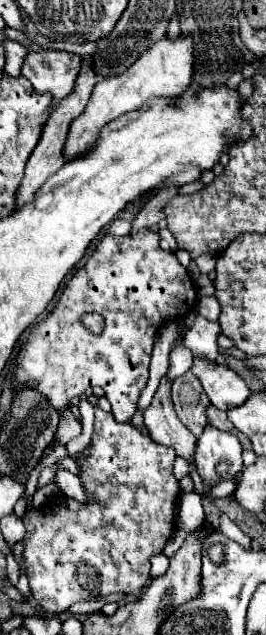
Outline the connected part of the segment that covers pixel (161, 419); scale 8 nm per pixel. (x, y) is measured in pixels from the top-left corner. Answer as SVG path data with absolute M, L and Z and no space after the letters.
M167 377L161 381L151 405L143 411L145 427L149 429L149 437L165 447L175 449L177 457L185 461L193 461L195 455L195 435L179 421L173 403L171 403L171 383Z

